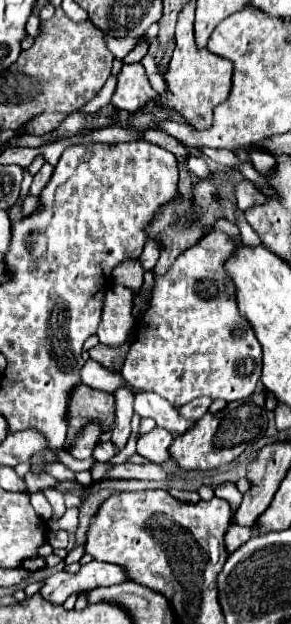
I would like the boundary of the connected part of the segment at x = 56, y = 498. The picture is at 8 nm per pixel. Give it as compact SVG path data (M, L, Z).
M41 488L41 492L45 494L45 498L51 502L51 506L55 508L55 514L53 518L59 518L63 512L65 512L65 504L63 504L63 492L55 490L55 488Z

